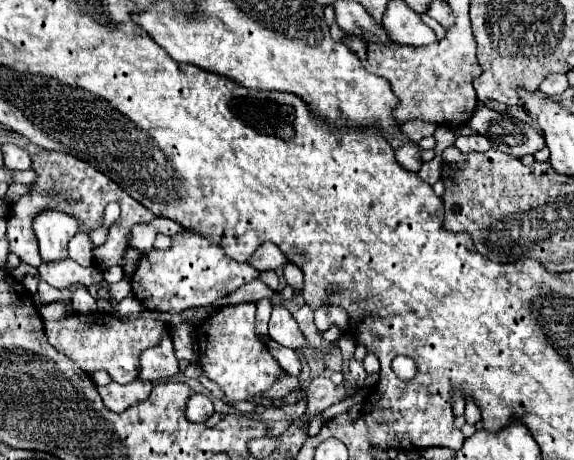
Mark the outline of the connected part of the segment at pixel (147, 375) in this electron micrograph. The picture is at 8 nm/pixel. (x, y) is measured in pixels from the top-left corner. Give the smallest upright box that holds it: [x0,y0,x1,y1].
[141,328,177,382]

